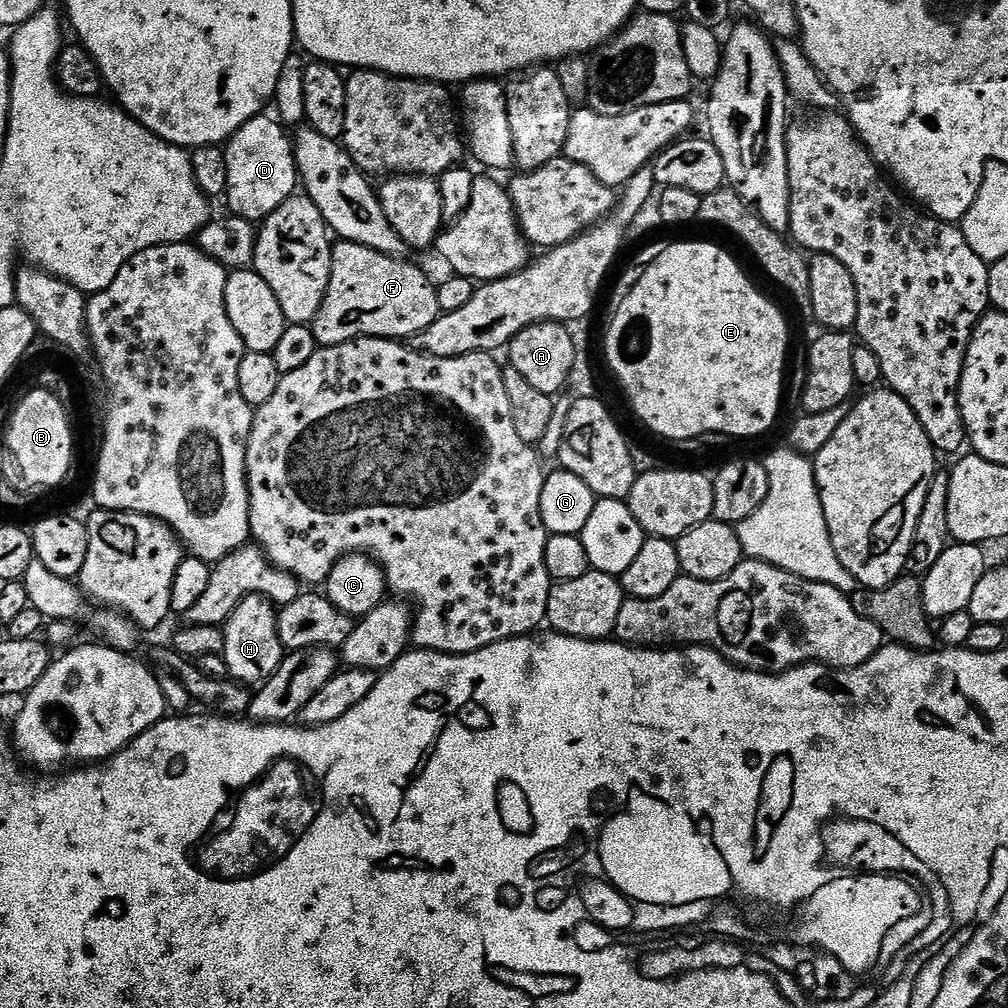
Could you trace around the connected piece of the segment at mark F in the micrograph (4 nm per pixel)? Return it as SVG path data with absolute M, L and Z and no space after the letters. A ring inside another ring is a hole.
M349 240L333 243L330 286L320 313L310 325L312 333L316 335L317 345L329 348L365 336L415 338L426 331L442 315L436 297L437 285L428 281L428 276L422 269L415 268L406 261L404 258L375 252L366 246L358 246Z

